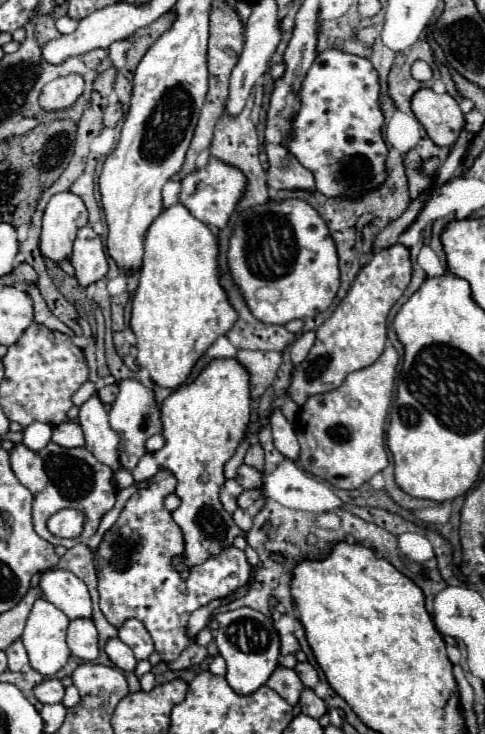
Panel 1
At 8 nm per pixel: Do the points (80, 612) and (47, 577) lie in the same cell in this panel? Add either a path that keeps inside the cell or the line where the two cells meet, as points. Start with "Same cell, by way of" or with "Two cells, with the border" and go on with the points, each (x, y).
Same cell, by way of (62, 596)

